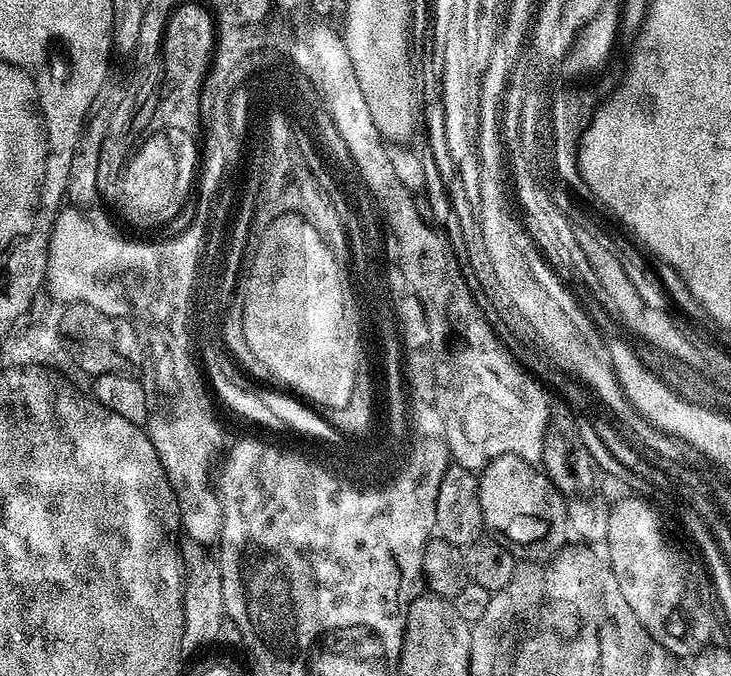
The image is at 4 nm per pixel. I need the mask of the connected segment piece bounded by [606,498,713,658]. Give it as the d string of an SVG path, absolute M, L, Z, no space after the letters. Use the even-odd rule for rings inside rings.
M633 499L622 501L612 513L607 513L607 563L618 578L622 598L626 598L630 610L634 610L654 642L677 658L695 657L713 643L713 601L704 597L704 584L692 573L691 566L669 548L661 513L647 499Z

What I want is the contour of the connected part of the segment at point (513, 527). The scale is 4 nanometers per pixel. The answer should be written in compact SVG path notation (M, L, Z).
M517 456L489 460L478 476L484 522L510 545L524 562L547 562L569 543L568 504L551 479L544 479Z

